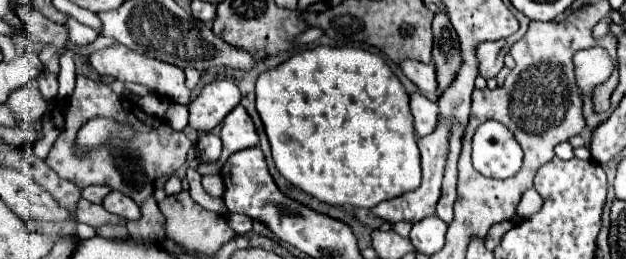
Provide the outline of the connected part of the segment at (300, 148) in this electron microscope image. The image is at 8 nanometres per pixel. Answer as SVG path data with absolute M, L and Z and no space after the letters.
M357 47L305 49L275 69L261 73L255 95L255 107L271 143L275 167L289 183L319 201L373 209L381 201L421 185L421 155L413 131L409 95L383 57Z

